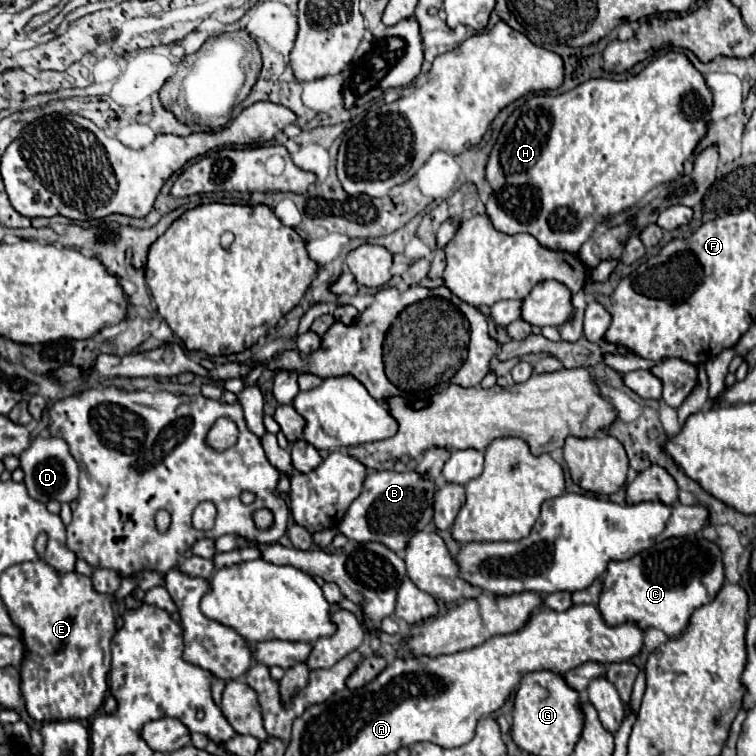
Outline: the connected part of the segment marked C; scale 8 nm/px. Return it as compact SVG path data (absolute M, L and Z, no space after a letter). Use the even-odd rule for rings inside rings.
M701 536L669 538L641 554L635 554L629 560L609 562L607 576L603 580L603 592L601 592L597 608L609 626L625 624L631 620L639 628L657 628L657 630L663 630L671 638L671 636L679 636L689 626L689 618L691 618L693 610L703 604L709 604L717 596L717 592L721 590L723 584L725 584L723 554L715 542L709 542Z

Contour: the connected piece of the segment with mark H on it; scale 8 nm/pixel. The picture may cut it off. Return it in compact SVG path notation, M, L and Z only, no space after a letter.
M667 52L659 58L655 58L653 62L649 62L637 76L623 80L623 82L615 82L615 80L587 80L583 84L579 84L577 88L559 94L559 96L533 96L529 98L523 106L519 106L505 122L493 150L487 162L487 182L493 188L493 194L487 200L487 216L491 218L493 226L499 232L505 234L519 234L519 232L529 232L533 234L541 246L551 248L551 250L561 250L561 252L571 252L575 254L581 244L595 232L595 228L613 216L619 216L623 212L627 212L629 208L633 208L651 188L655 188L657 184L665 184L675 180L677 176L683 174L683 162L687 158L693 156L699 140L707 134L707 126L711 120L711 108L713 108L713 94L705 84L703 74L689 62L689 58L683 52Z

